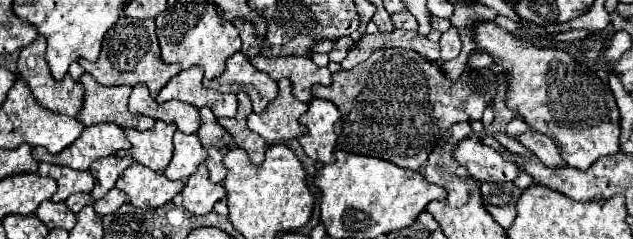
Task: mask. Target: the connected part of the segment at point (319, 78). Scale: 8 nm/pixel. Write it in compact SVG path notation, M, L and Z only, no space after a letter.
M256 53L250 57L250 63L258 69L268 73L274 81L278 79L288 79L292 83L292 95L298 101L310 103L310 87L314 83L320 85L330 85L332 83L332 73L328 67L316 67L310 57L298 57L298 55L288 55L288 57L266 57L262 53Z

